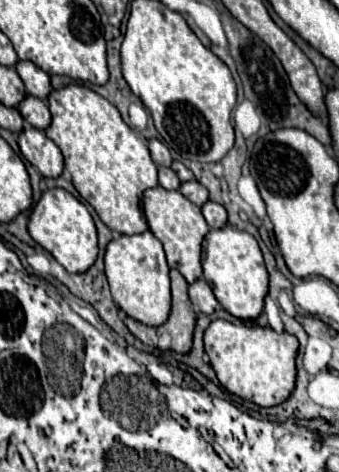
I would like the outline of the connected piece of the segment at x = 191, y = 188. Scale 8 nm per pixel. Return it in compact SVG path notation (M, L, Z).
M184 181L184 183L180 185L180 193L182 193L184 197L188 197L188 199L190 199L192 203L196 203L196 205L202 205L202 203L208 201L208 189L202 187L198 181Z

